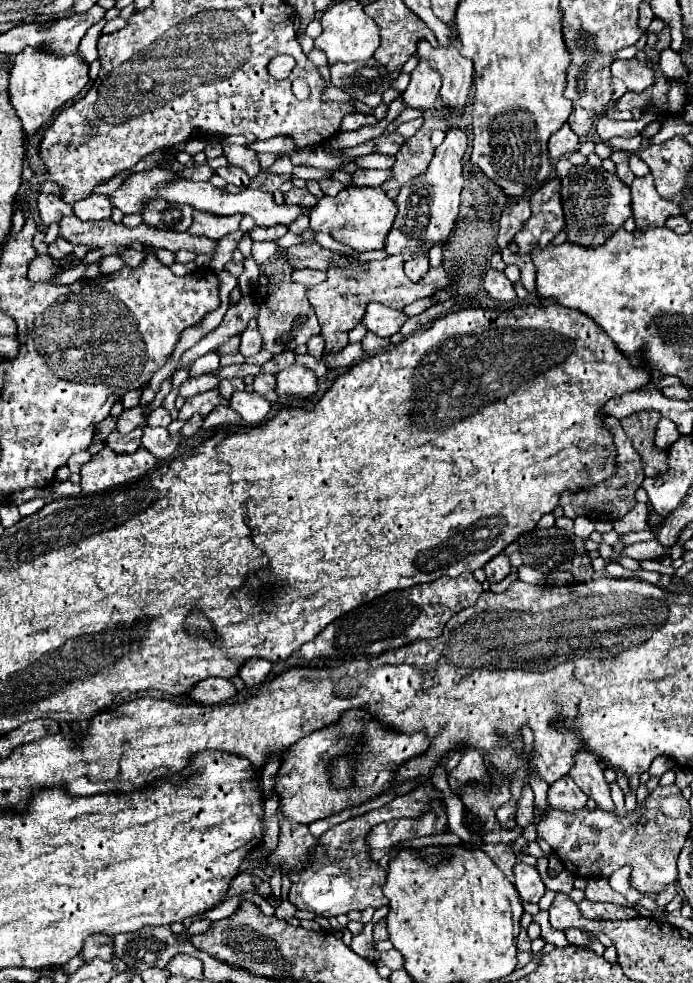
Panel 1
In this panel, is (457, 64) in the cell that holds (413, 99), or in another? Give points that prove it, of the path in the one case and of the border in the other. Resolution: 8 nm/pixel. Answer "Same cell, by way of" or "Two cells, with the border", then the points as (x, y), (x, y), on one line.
Two cells, with the border (418, 56), (429, 60), (432, 70), (440, 74), (442, 87), (440, 88), (439, 96)

